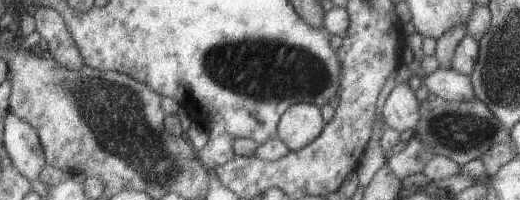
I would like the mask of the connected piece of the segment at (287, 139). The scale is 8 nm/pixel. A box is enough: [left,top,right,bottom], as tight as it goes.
[278,103,323,151]

